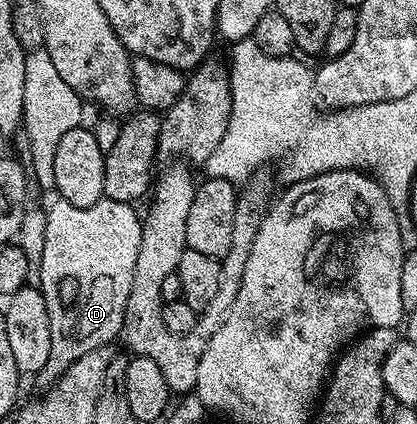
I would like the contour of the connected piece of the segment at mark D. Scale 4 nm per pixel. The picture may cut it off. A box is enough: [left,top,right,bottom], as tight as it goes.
[33,198,143,390]

